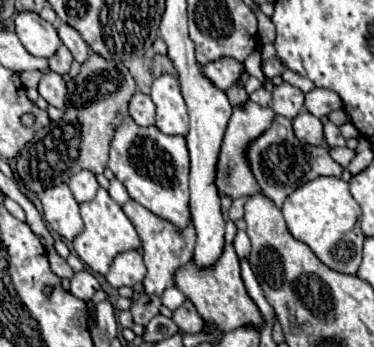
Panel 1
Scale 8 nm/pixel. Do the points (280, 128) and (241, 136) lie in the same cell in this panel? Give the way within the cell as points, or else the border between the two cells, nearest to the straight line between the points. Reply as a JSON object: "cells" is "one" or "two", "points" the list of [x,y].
{"cells":"two","points":[[261,193],[256,177],[252,174],[252,169],[248,164],[247,149],[264,130],[268,129],[275,115]]}

